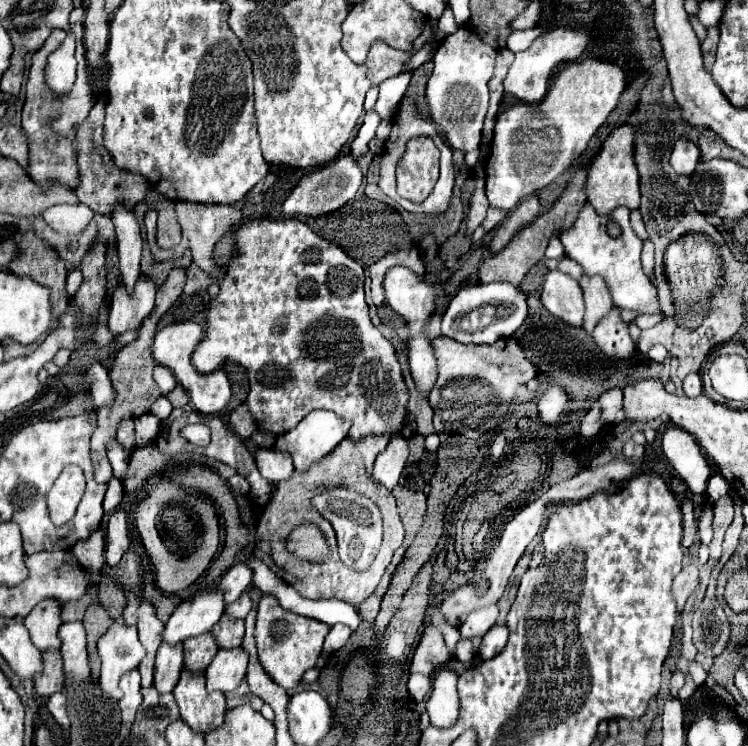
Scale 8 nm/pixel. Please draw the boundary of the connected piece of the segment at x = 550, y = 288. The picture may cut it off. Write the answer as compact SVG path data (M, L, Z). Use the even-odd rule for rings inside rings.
M550 270L542 286L542 304L556 318L566 320L568 324L582 326L584 300L582 290L574 278L560 270Z

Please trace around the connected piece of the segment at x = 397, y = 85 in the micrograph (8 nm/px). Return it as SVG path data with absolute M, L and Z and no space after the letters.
M412 72L398 74L396 78L388 78L380 84L380 96L374 104L374 112L380 114L380 118L392 118L396 114L396 108L410 84Z

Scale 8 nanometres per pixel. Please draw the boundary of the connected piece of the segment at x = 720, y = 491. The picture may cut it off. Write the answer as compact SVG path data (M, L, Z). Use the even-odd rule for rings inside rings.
M721 474L713 475L710 477L707 484L707 499L711 503L714 503L716 502L716 500L719 500L722 496L728 495L730 489L730 483Z

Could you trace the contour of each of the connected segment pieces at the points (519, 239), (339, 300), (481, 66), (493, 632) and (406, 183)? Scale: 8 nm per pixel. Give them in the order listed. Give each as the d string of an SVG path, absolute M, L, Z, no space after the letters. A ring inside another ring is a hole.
M587 161L572 180L568 182L566 190L562 192L562 196L558 198L558 202L556 202L550 210L546 210L542 216L538 216L538 218L536 218L534 222L530 222L528 226L524 226L524 228L512 238L512 242L510 242L502 252L498 252L498 254L486 258L486 260L480 264L480 268L478 268L478 282L480 282L480 284L510 282L510 284L514 284L514 286L520 286L520 282L522 282L524 276L530 272L530 268L544 258L544 252L546 252L546 246L548 246L550 236L556 236L556 234L560 234L564 228L570 228L572 222L576 220L578 210L580 210L582 204L586 202L584 186L587 180L588 167L589 162Z
M246 218L240 222L238 230L234 232L234 244L236 244L234 260L226 268L218 296L210 300L210 308L206 314L204 338L200 340L200 344L196 346L196 350L192 354L192 362L194 362L196 370L210 374L210 372L222 368L224 362L242 366L248 372L248 380L250 380L250 392L248 392L246 404L248 404L252 416L256 418L258 428L264 432L270 432L274 436L280 436L280 434L286 434L288 430L292 430L312 410L332 410L338 416L352 420L354 424L352 424L350 438L354 438L354 440L360 440L360 436L366 436L368 432L394 432L394 434L402 432L402 428L408 420L408 412L406 412L408 388L404 384L400 362L396 358L396 350L394 350L392 342L386 340L380 334L380 330L370 322L368 304L364 300L364 268L356 260L352 260L338 244L319 237L308 225L296 218L278 218L278 220Z
M458 28L440 44L434 62L434 72L428 80L428 106L436 124L444 128L446 140L454 150L472 152L480 146L482 122L488 110L488 80L494 72L496 50L484 44L472 30Z
M492 626L490 632L482 638L478 656L482 660L494 658L498 652L502 652L502 648L506 646L506 640L508 640L508 628L506 626Z
M414 136L398 162L398 192L402 198L420 204L428 198L438 180L438 148L428 136Z

